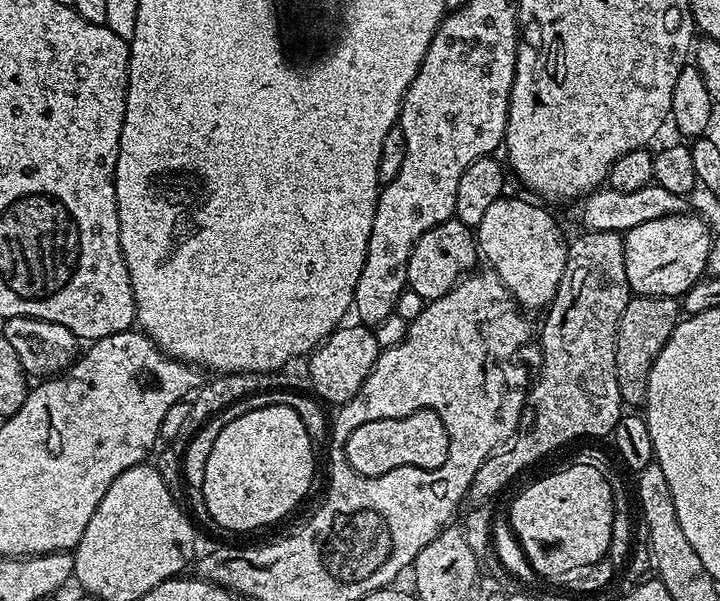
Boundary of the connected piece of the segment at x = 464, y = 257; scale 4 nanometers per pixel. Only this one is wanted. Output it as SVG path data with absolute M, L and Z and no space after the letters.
M447 220L426 230L426 234L418 238L414 250L410 250L410 262L406 266L408 287L414 290L414 294L422 294L425 302L437 300L445 296L457 280L477 267L476 260L478 249L473 229L467 228L461 220Z

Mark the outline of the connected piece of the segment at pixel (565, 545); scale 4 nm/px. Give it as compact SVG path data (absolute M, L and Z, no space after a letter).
M572 464L561 472L552 472L534 481L513 498L512 509L507 509L506 515L511 520L512 532L521 544L530 566L541 578L563 578L566 570L571 570L573 566L590 566L590 562L598 562L608 555L614 518L612 491L608 476L600 473L592 464Z

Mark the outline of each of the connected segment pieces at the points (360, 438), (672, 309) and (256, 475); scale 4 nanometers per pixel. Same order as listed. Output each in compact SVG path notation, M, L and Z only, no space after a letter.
M429 408L402 418L378 418L378 422L362 422L362 426L353 430L344 443L346 462L350 462L352 469L363 476L386 474L407 464L419 468L422 462L439 462L445 460L449 450L448 427L440 415Z
M637 296L629 299L616 331L616 373L620 399L625 405L643 405L650 382L650 370L670 334L682 319L682 304L674 296Z
M265 402L261 408L250 410L242 414L242 418L234 418L234 422L226 422L222 426L222 434L214 438L214 446L210 446L210 458L206 458L206 478L199 484L202 494L205 496L206 510L214 518L214 522L225 533L229 532L252 532L255 528L264 528L267 524L276 524L283 516L288 516L304 500L304 495L312 488L312 479L316 476L316 452L310 434L306 434L306 422L298 418L298 410L290 410L290 406Z

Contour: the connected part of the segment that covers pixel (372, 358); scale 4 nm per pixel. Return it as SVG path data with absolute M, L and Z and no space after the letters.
M359 322L345 323L330 333L324 339L324 343L307 357L306 375L310 381L311 391L325 405L345 404L347 400L358 394L362 382L366 382L370 370L376 365L376 359L379 358L381 351L380 344L376 340L376 333L371 327Z

